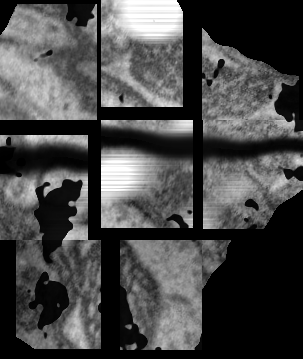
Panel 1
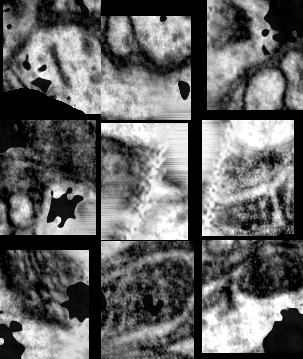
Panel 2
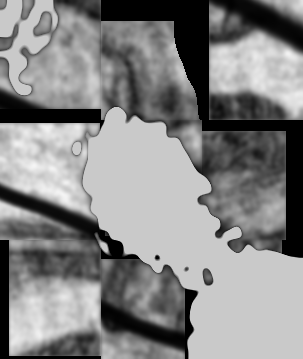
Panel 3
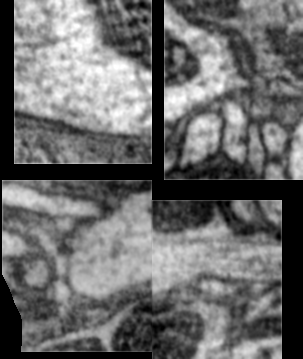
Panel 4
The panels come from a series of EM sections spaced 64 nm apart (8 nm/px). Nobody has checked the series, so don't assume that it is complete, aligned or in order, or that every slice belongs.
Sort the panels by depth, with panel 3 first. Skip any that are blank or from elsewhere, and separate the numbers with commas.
3, 4, 2, 1

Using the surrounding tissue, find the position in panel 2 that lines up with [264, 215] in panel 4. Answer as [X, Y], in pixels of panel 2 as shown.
[142, 58]

